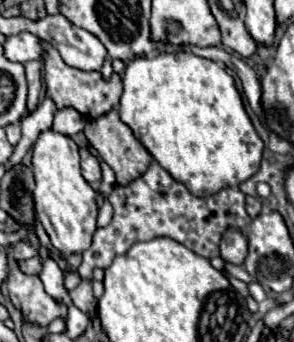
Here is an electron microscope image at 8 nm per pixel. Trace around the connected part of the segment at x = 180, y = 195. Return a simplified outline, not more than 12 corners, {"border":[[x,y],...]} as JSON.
{"border":[[155,160],[109,194],[113,220],[83,252],[81,278],[135,242],[167,236],[203,258],[227,226],[245,194],[199,198]]}

